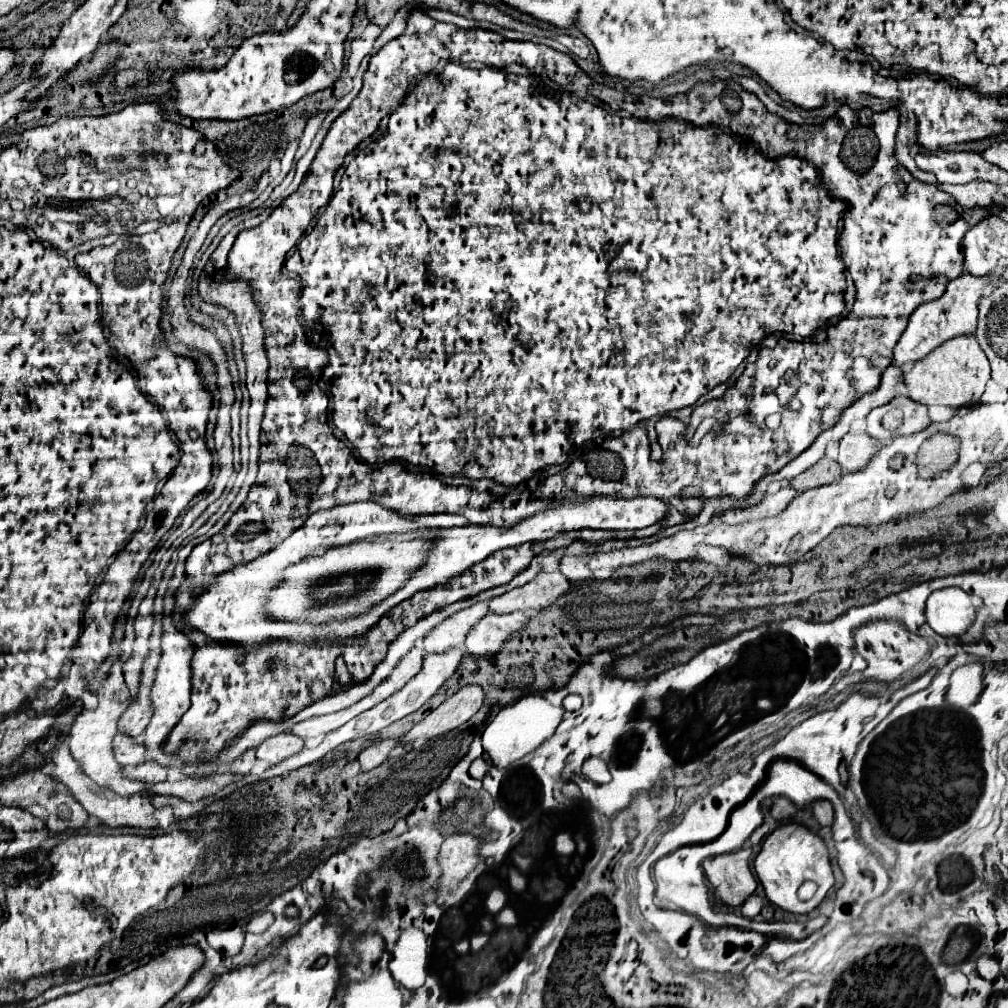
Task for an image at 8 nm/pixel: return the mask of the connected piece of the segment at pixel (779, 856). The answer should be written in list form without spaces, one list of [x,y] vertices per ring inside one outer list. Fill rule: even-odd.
[[[785,822],[779,828],[775,828],[769,836],[765,836],[761,842],[761,850],[753,860],[753,866],[765,888],[765,896],[769,898],[769,902],[773,902],[775,906],[779,906],[787,912],[793,912],[793,914],[811,912],[825,898],[825,894],[829,892],[829,888],[835,882],[825,842],[815,832],[811,832],[809,828],[805,828],[803,824],[797,824],[797,822]],[[805,880],[813,880],[817,884],[815,898],[811,898],[807,902],[797,898],[797,888]]]

